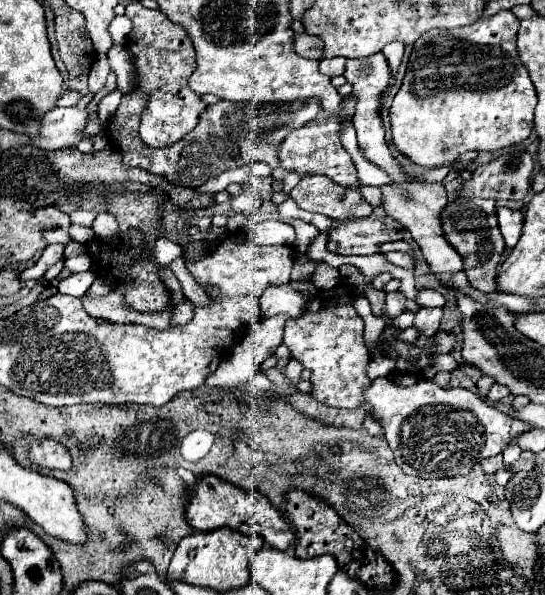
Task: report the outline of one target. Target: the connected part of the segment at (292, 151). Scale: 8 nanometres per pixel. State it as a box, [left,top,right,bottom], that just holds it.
[278,96,382,206]

